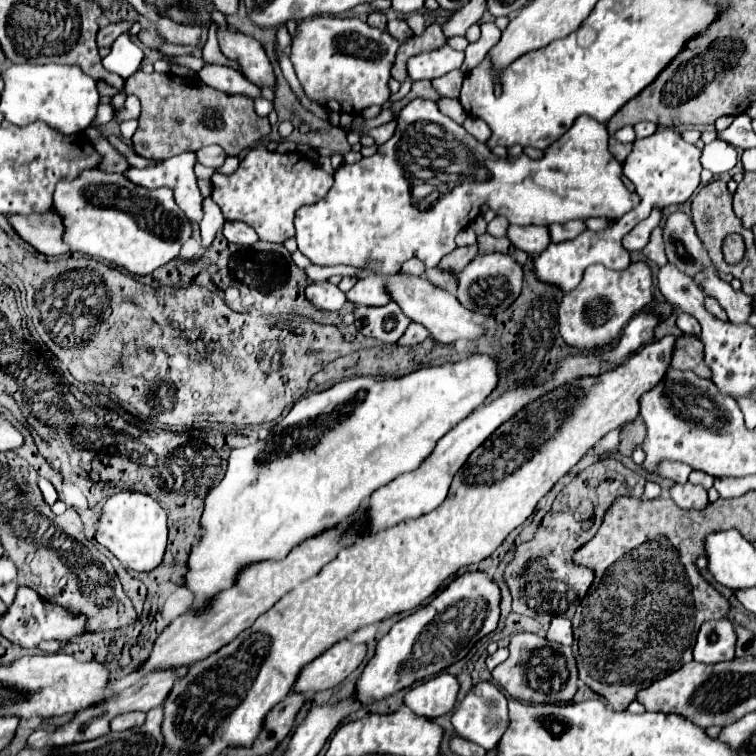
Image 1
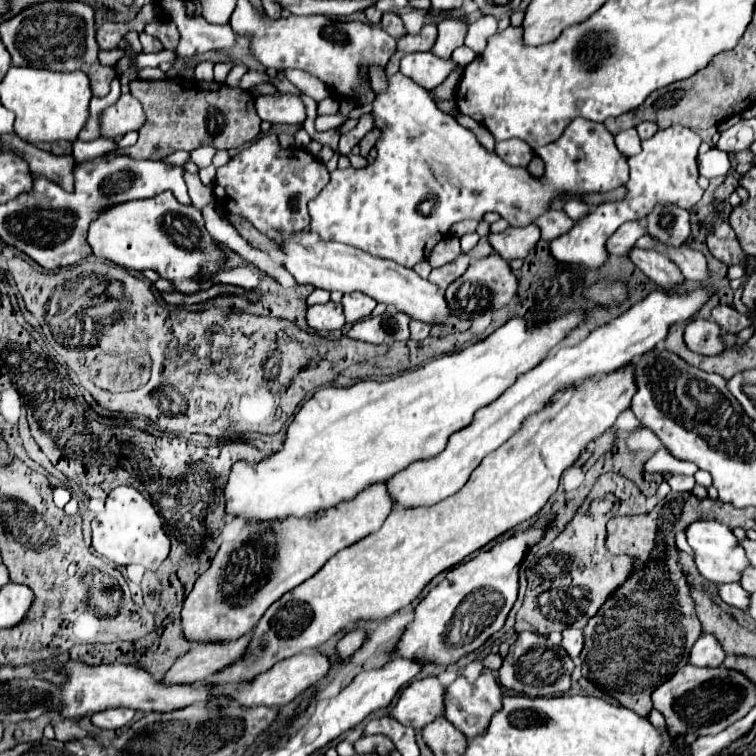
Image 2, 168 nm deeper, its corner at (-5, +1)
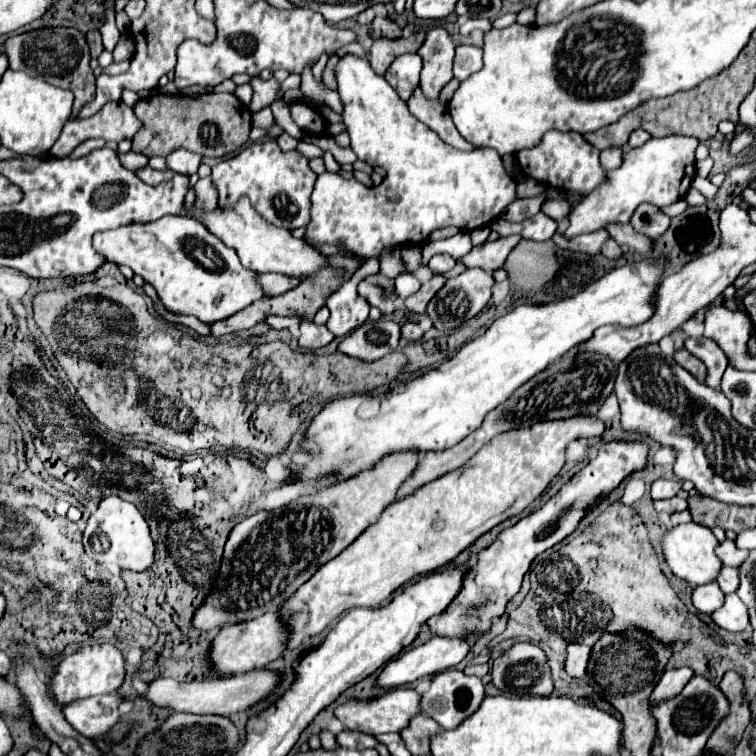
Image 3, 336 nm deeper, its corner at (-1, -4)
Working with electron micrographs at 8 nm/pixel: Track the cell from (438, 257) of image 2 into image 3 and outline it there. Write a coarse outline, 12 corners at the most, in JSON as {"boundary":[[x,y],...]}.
{"boundary":[[447,253],[433,255],[427,263],[435,273],[453,269],[455,259]]}

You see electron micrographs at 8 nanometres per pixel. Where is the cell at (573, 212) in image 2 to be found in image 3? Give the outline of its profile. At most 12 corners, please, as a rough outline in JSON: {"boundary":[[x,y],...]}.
{"boundary":[[563,199],[545,201],[541,211],[559,221],[571,205]]}

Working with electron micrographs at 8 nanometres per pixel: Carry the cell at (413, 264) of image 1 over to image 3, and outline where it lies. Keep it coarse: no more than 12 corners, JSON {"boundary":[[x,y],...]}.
{"boundary":[[405,271],[395,277],[399,299],[413,295],[421,281]]}

